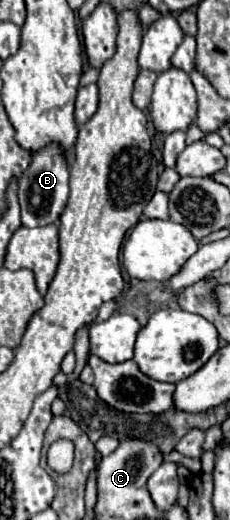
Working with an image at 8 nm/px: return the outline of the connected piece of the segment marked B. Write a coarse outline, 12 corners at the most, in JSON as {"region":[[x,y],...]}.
{"region":[[63,151],[33,155],[19,179],[23,227],[59,221],[69,199]]}

